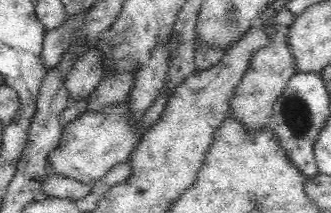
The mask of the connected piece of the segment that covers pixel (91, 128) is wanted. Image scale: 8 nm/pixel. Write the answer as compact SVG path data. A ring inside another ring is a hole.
M117 102L115 106L107 106L99 114L85 112L79 119L69 123L62 129L59 145L57 145L48 157L49 170L79 183L93 184L107 175L115 165L128 162L129 155L133 153L133 147L137 147L135 137L135 123L127 123L127 107L125 103Z

